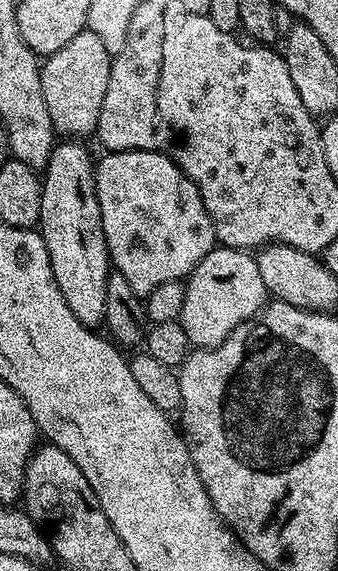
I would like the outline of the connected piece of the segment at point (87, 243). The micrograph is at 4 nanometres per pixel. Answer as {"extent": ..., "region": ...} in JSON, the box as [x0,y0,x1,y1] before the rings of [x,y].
{"extent":[39,138,111,326],"region":[[[73,138],[54,143],[51,158],[43,170],[39,231],[47,246],[47,254],[51,258],[51,270],[59,286],[59,294],[63,294],[63,302],[71,306],[71,314],[75,314],[79,322],[97,326],[105,318],[103,301],[107,295],[107,278],[111,271],[111,261],[103,234],[103,218],[99,214],[99,198],[95,190],[95,178],[93,177],[95,160],[94,157],[89,157],[88,150],[81,144],[84,143]]]}

